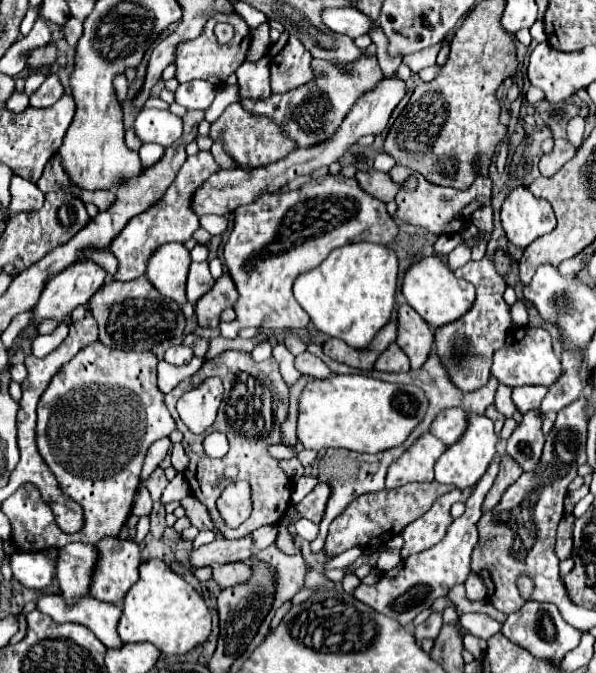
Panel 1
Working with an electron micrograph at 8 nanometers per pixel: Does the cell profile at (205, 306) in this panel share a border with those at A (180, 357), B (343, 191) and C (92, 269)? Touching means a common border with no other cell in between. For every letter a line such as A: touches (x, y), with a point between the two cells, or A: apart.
A: apart
B: touches (234, 285)
C: apart

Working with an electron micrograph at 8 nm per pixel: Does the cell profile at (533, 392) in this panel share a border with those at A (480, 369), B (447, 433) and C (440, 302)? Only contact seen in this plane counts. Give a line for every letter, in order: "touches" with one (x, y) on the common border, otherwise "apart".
A: apart
B: apart
C: apart

